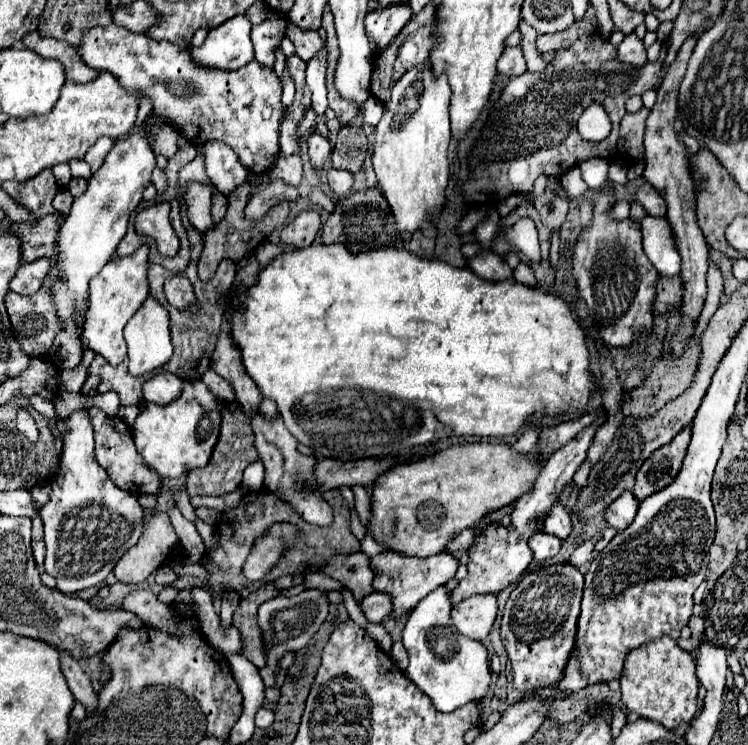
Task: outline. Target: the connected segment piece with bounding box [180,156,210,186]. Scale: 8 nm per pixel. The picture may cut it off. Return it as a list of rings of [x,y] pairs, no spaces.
[[[198,156],[190,164],[186,164],[184,170],[180,170],[180,184],[184,186],[184,182],[188,182],[188,180],[198,180],[202,184],[210,184],[210,180],[204,172],[204,156]]]

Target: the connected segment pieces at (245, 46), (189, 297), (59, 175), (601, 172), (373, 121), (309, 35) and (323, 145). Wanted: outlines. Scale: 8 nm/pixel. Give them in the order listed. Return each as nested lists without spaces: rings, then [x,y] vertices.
[[[240,14],[210,30],[206,42],[200,48],[192,48],[192,60],[200,66],[212,66],[220,70],[242,68],[254,58],[251,25],[245,14]]]
[[[176,274],[176,276],[172,276],[172,278],[168,278],[164,282],[164,292],[166,292],[168,302],[174,308],[188,310],[190,306],[196,304],[196,294],[192,290],[192,284],[184,276],[180,276],[180,274]]]
[[[67,163],[57,164],[51,170],[59,185],[66,186],[70,182],[72,175]]]
[[[588,158],[588,160],[582,160],[578,164],[580,172],[582,172],[582,178],[584,182],[596,190],[596,188],[602,188],[606,182],[608,182],[608,168],[610,168],[610,162],[604,160],[604,158]]]
[[[370,98],[366,104],[364,104],[364,120],[366,120],[366,124],[370,124],[370,126],[376,126],[378,122],[380,122],[380,116],[382,116],[382,106],[380,106],[380,102],[376,100],[376,98]]]
[[[288,24],[286,34],[288,34],[288,38],[294,42],[296,54],[300,56],[302,62],[312,60],[312,58],[318,56],[318,52],[324,50],[324,46],[326,46],[324,40],[320,38],[320,34],[318,34],[318,32],[312,32],[312,30],[300,30],[300,28],[294,28],[292,24]]]
[[[316,132],[310,134],[310,138],[308,138],[308,158],[310,158],[312,168],[322,168],[328,162],[330,150],[332,148],[330,148],[328,138],[322,138]]]

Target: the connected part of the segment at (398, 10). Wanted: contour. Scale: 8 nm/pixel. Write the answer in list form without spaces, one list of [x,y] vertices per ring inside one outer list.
[[[406,4],[380,8],[376,12],[366,14],[364,28],[366,28],[368,42],[372,44],[372,52],[374,54],[384,52],[388,44],[394,40],[394,36],[398,36],[398,32],[404,28],[404,24],[408,24],[410,16],[412,10]]]

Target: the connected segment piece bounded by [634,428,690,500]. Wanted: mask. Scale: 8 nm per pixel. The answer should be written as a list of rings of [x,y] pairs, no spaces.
[[[684,428],[680,434],[674,436],[670,444],[652,452],[652,456],[642,464],[636,474],[634,496],[636,500],[644,500],[646,496],[666,488],[678,474],[682,460],[686,456],[686,448],[690,442],[690,428]]]

